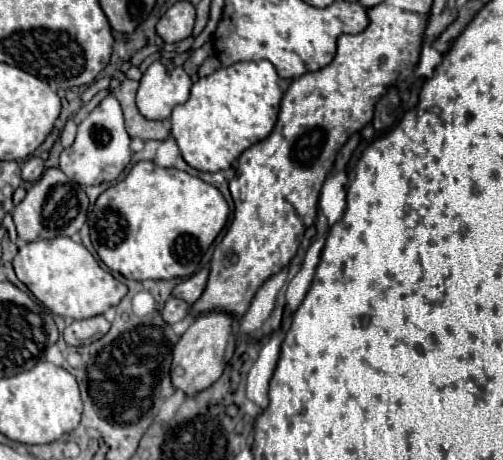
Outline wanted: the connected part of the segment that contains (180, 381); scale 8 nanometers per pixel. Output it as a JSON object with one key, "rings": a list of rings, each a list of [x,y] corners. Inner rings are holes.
{"rings":[[[206,313],[196,317],[188,327],[188,331],[174,345],[174,359],[170,369],[174,389],[180,389],[190,397],[214,385],[224,373],[228,361],[232,359],[236,329],[238,329],[238,321],[226,313]]]}

